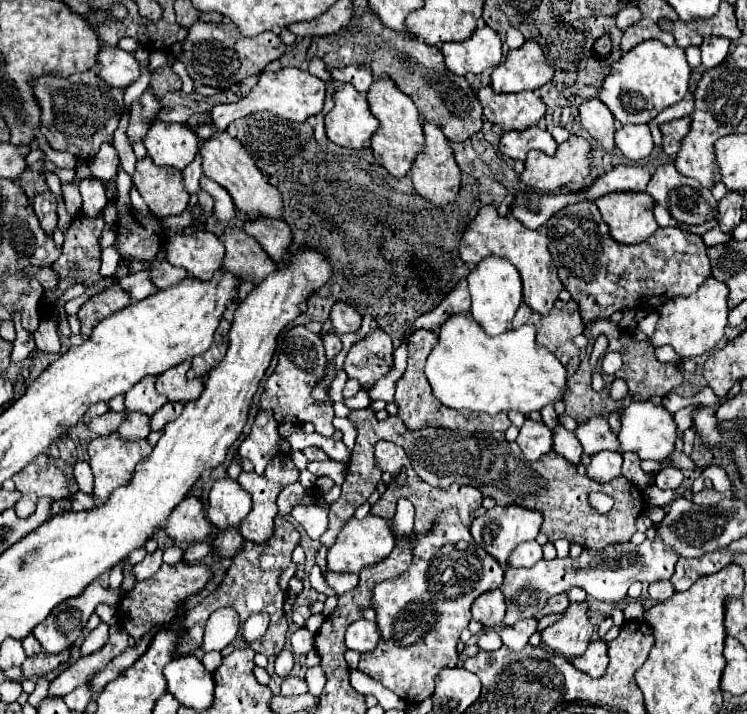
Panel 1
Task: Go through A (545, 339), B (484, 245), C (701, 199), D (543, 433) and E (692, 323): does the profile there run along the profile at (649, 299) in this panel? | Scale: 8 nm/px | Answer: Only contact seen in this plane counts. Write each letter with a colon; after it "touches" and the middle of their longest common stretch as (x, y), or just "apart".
A: touches (579, 312)
B: touches (552, 258)
C: touches (681, 228)
D: apart
E: touches (685, 295)

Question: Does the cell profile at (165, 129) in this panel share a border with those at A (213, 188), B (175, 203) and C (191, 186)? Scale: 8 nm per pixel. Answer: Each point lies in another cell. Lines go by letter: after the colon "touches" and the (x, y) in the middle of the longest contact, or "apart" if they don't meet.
A: apart
B: touches (163, 165)
C: touches (191, 161)

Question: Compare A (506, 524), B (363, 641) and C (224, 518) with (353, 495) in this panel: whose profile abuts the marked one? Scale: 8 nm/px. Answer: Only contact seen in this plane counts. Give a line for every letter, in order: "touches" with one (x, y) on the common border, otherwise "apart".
A: touches (525, 508)
B: apart
C: apart

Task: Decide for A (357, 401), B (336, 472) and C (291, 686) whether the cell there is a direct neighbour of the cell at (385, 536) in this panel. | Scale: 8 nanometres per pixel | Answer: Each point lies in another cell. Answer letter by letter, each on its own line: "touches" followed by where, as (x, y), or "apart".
A: apart
B: apart
C: apart

